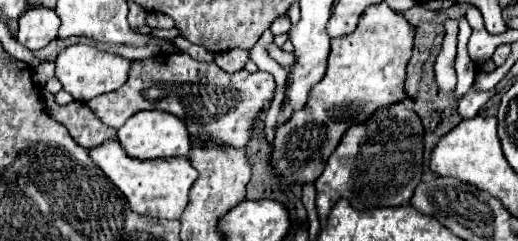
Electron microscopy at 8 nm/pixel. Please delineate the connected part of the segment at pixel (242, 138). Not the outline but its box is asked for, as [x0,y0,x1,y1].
[88,54,274,148]

